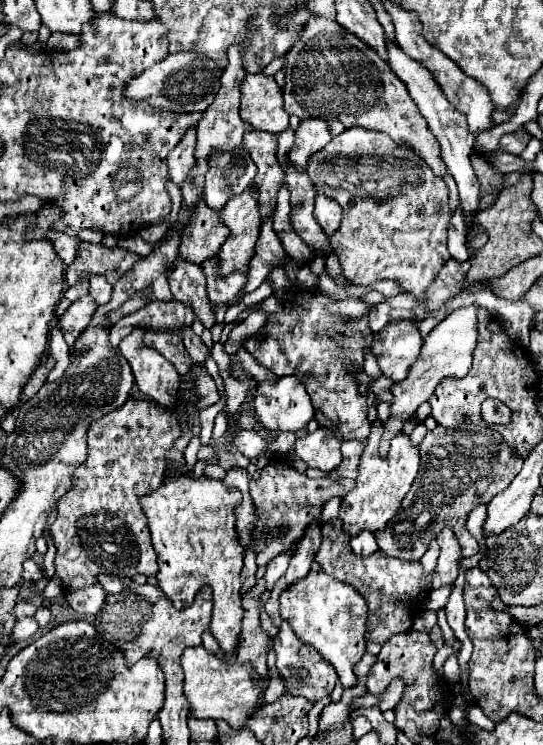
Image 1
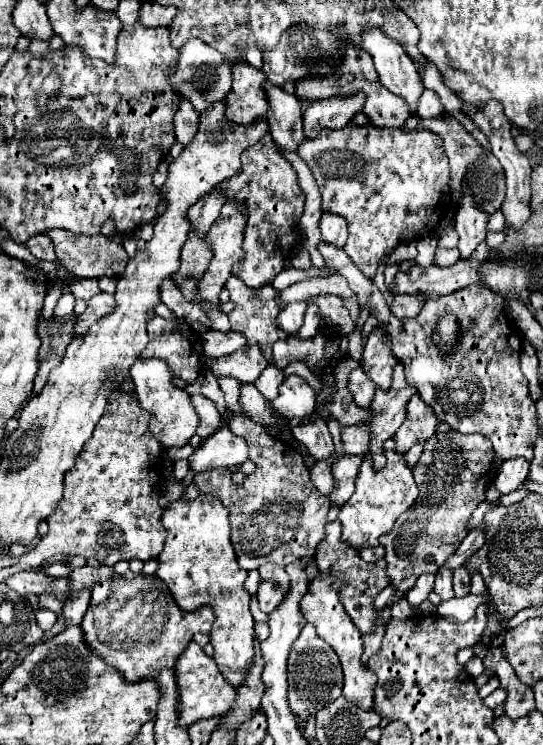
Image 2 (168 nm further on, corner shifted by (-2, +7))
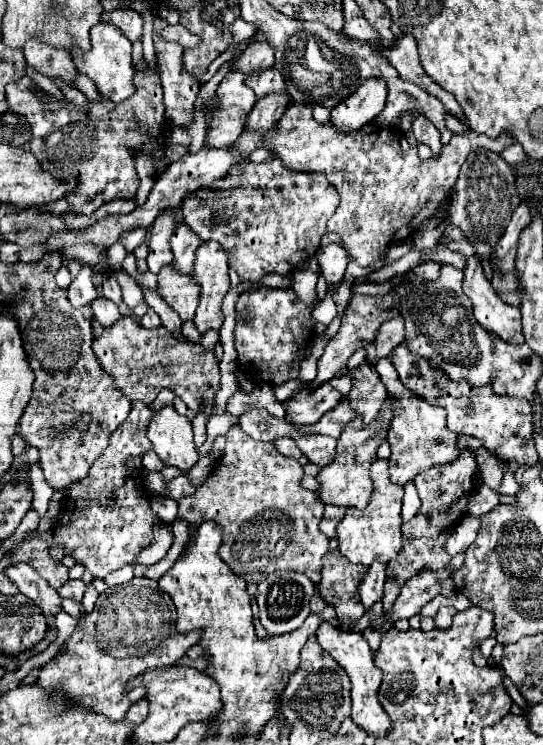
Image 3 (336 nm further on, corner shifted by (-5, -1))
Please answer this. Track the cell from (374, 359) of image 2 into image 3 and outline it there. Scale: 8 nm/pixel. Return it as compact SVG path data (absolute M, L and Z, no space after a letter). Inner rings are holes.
M367 363L351 369L349 375L353 379L353 387L347 393L347 399L351 399L351 407L355 407L357 415L361 415L365 423L375 421L381 405L387 401L385 385L381 383L377 371Z

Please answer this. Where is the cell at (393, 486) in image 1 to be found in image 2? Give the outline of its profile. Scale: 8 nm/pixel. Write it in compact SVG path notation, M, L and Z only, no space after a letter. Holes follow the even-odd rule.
M392 449L384 451L384 455L386 455L386 465L378 471L372 469L372 459L368 459L368 455L364 457L356 477L356 491L348 499L348 503L344 503L338 515L338 521L342 523L342 539L354 549L380 545L378 537L386 535L392 529L396 517L402 515L418 497L418 487L414 483L412 471L404 455Z

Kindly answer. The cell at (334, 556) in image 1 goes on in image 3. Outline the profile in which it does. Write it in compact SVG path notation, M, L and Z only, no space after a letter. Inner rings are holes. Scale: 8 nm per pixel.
M331 551L323 557L319 593L327 605L337 609L341 625L355 623L365 613L363 603L357 601L357 585L365 573L367 567L349 563L339 551Z

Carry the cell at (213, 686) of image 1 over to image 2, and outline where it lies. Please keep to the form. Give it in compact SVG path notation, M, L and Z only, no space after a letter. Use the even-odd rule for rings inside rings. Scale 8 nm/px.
M190 641L186 651L178 657L176 681L178 681L178 689L180 689L180 721L178 723L182 727L190 727L198 719L226 717L228 711L232 711L236 697L238 697L236 687L232 687L218 671L214 657L206 655L196 641Z

